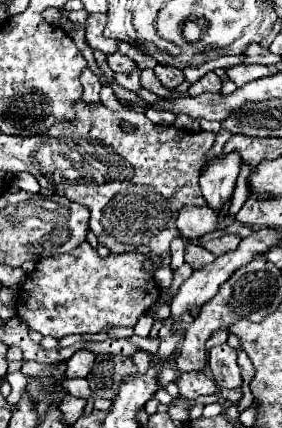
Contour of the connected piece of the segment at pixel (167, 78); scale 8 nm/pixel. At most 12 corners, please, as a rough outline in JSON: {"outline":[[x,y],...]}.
{"outline":[[156,65],[154,73],[168,89],[184,81],[182,69]]}

